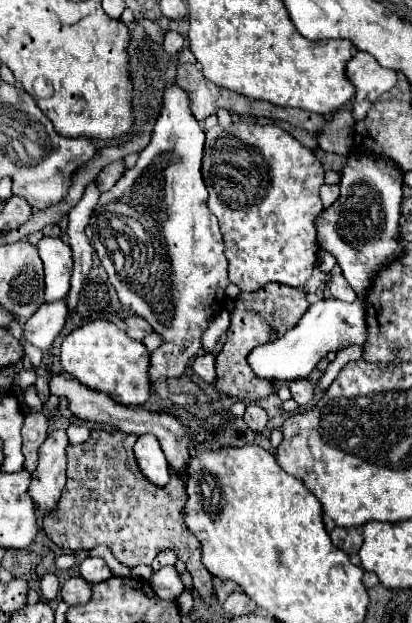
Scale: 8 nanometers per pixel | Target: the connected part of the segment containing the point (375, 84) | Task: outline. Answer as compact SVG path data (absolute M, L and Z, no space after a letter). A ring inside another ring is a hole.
M356 52L348 60L344 72L346 72L346 78L356 88L352 109L355 121L362 120L368 106L372 106L372 102L380 94L394 88L394 84L396 84L396 72L380 68L378 62L374 62L374 58L370 58L370 54L366 54L366 52ZM358 100L366 100L366 102L358 102Z

